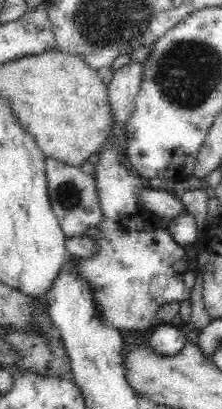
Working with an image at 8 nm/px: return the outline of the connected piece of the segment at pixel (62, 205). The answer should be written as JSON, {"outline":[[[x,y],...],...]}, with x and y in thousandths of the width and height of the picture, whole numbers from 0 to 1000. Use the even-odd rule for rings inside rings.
{"outline":[[[225,384],[203,386],[198,403],[230,509],[297,582],[374,579],[401,560],[446,555],[468,531],[428,462],[428,435],[365,418],[360,408],[311,406]]]}

